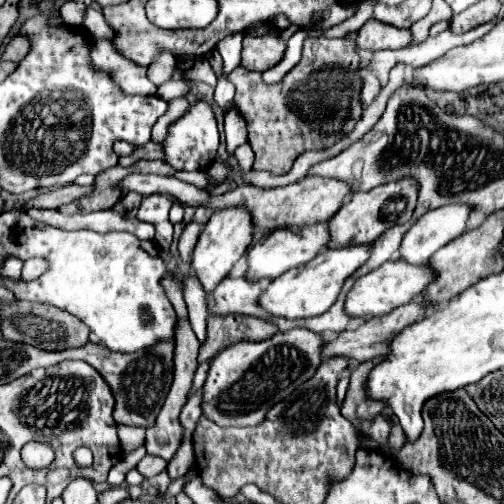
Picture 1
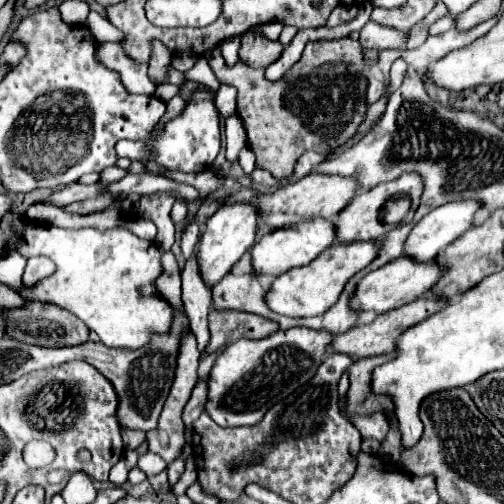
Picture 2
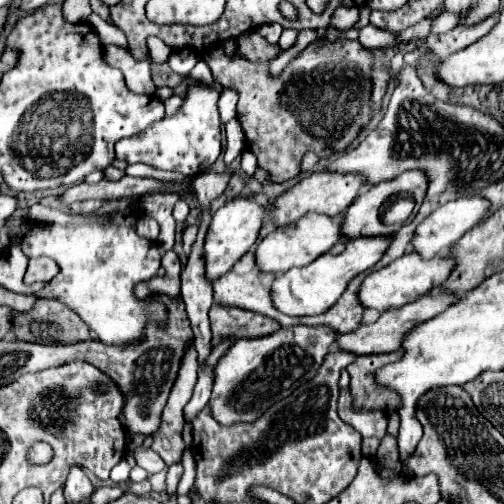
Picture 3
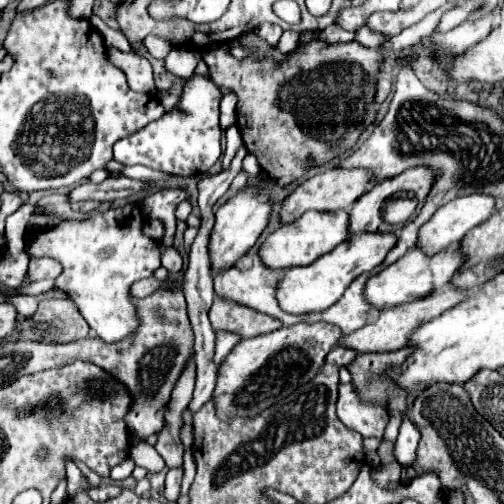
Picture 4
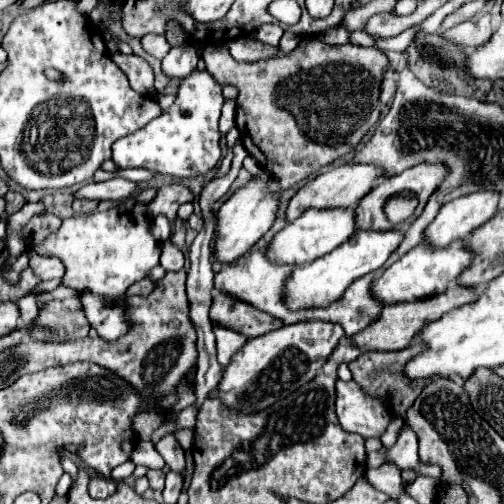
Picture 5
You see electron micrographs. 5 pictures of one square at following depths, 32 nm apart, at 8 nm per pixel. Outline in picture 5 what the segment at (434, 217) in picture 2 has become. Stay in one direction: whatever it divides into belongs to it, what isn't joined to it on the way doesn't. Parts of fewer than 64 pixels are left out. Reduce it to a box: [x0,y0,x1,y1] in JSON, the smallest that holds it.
[424,192,500,246]

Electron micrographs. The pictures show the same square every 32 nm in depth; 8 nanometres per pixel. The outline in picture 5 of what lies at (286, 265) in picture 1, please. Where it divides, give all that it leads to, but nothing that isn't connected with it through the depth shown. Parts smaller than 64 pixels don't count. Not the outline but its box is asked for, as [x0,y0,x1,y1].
[268,208,356,264]

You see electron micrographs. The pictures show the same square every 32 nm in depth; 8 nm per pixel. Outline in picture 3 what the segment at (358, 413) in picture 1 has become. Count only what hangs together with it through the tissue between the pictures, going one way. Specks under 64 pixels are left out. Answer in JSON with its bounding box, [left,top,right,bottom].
[346,350,401,412]

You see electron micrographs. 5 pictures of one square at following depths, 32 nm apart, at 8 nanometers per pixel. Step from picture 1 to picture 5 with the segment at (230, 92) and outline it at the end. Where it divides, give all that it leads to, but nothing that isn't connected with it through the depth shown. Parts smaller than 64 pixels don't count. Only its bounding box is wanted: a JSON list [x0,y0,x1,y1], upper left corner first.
[220,100,236,136]

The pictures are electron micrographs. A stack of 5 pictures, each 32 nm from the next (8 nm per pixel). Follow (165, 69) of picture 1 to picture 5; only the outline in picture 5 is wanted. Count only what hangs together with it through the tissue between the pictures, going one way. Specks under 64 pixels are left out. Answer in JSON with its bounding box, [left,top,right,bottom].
[140,34,170,60]

